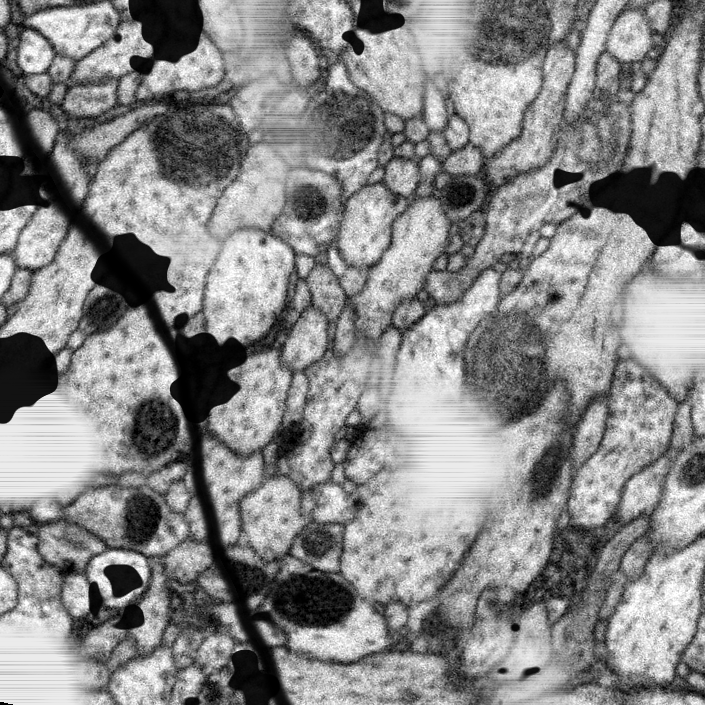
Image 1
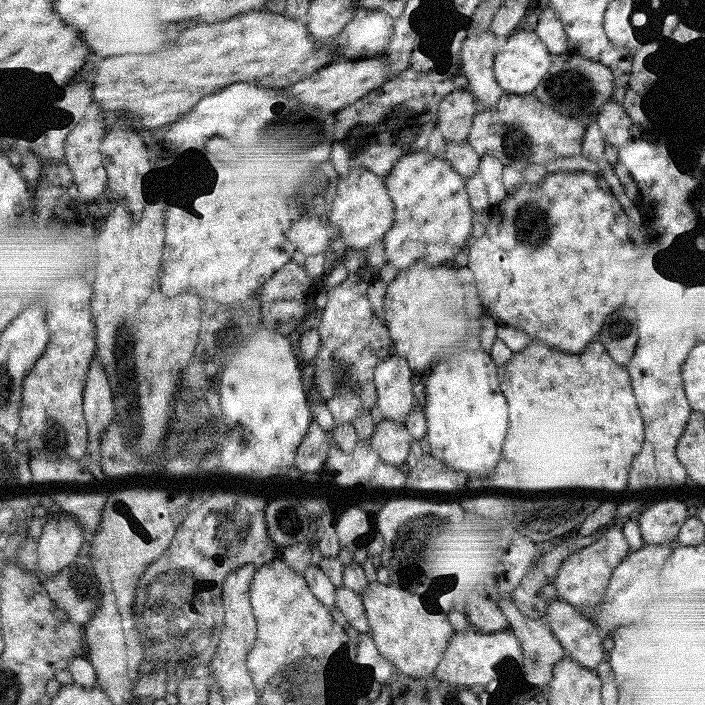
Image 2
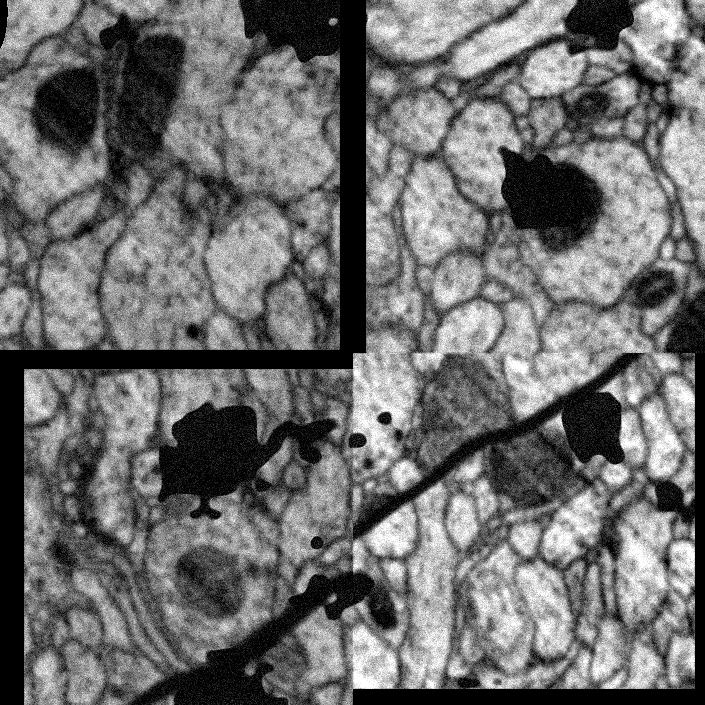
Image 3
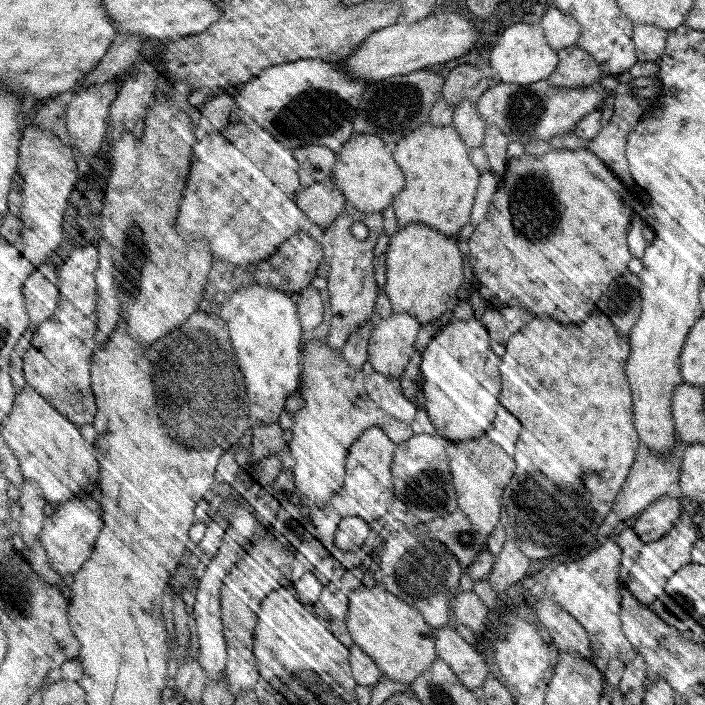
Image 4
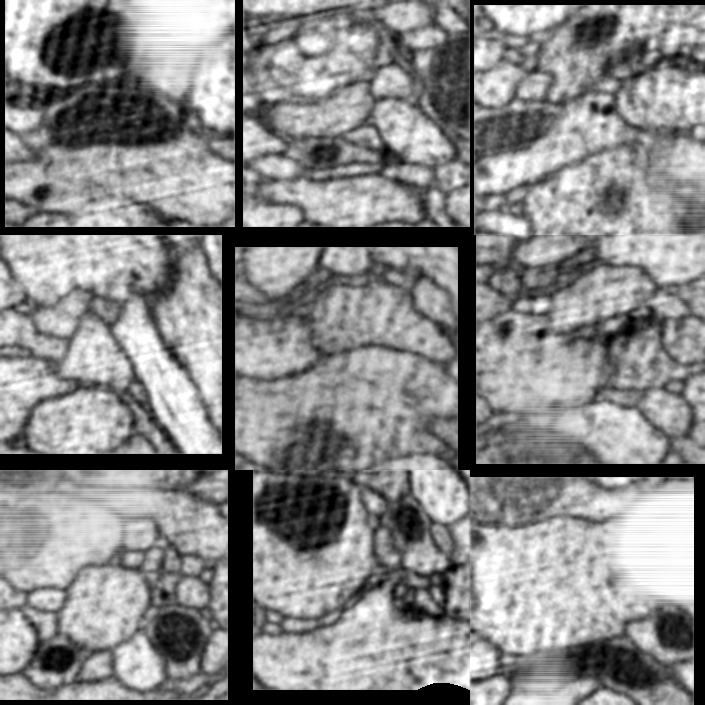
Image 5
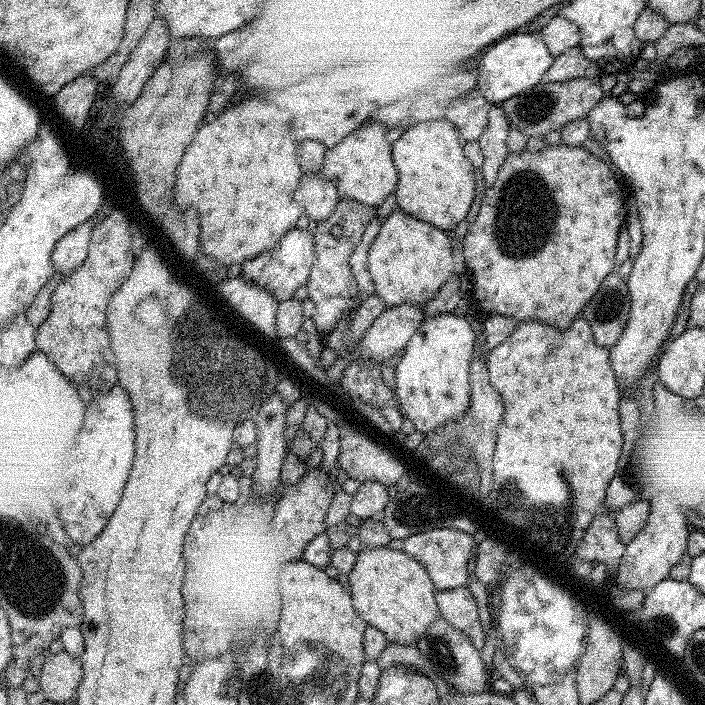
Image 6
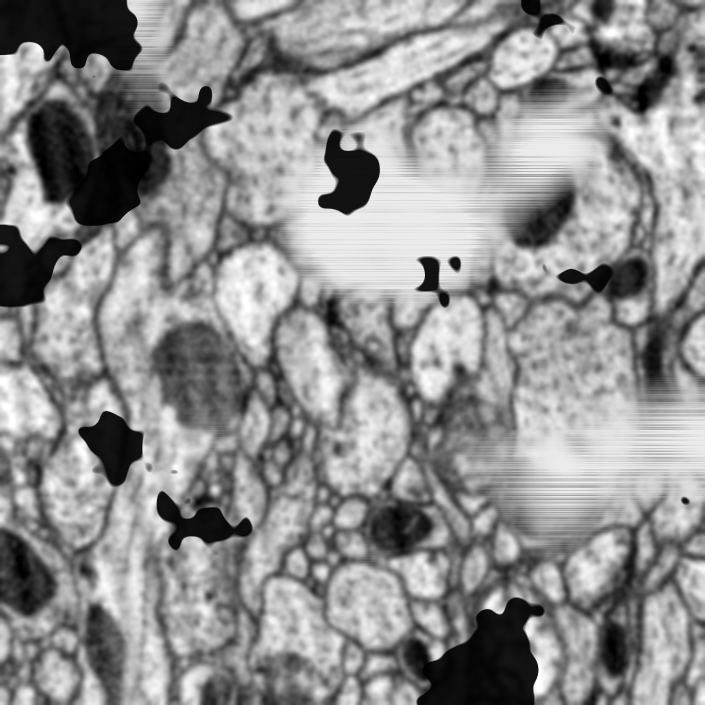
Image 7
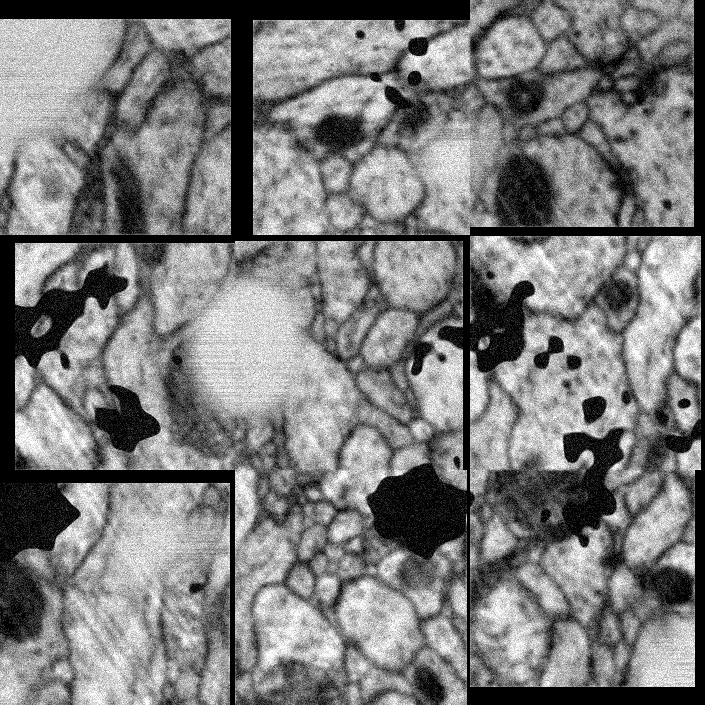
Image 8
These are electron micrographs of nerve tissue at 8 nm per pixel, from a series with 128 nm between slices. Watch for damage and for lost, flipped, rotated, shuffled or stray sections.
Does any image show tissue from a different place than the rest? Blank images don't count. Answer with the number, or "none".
none

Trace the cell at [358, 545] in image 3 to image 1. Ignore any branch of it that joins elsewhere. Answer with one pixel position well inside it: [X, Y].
[383, 60]

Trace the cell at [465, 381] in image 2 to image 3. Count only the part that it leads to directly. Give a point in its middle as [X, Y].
[467, 334]

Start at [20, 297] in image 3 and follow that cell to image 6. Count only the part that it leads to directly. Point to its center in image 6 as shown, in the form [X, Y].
[15, 344]

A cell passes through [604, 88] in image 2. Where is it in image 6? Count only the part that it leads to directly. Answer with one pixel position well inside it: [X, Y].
[571, 64]

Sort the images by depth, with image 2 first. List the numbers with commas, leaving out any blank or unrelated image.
2, 1, 4, 8, 6, 7, 5, 3

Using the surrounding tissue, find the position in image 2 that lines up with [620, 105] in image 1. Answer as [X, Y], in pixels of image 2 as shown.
[170, 653]

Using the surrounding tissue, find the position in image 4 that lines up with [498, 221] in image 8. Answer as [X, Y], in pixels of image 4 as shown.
[510, 229]

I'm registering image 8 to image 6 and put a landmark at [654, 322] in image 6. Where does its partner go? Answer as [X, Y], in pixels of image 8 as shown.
[667, 304]

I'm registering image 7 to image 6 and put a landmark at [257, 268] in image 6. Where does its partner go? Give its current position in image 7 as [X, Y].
[277, 246]

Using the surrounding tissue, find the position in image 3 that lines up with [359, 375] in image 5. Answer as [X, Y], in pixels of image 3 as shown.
[123, 318]

